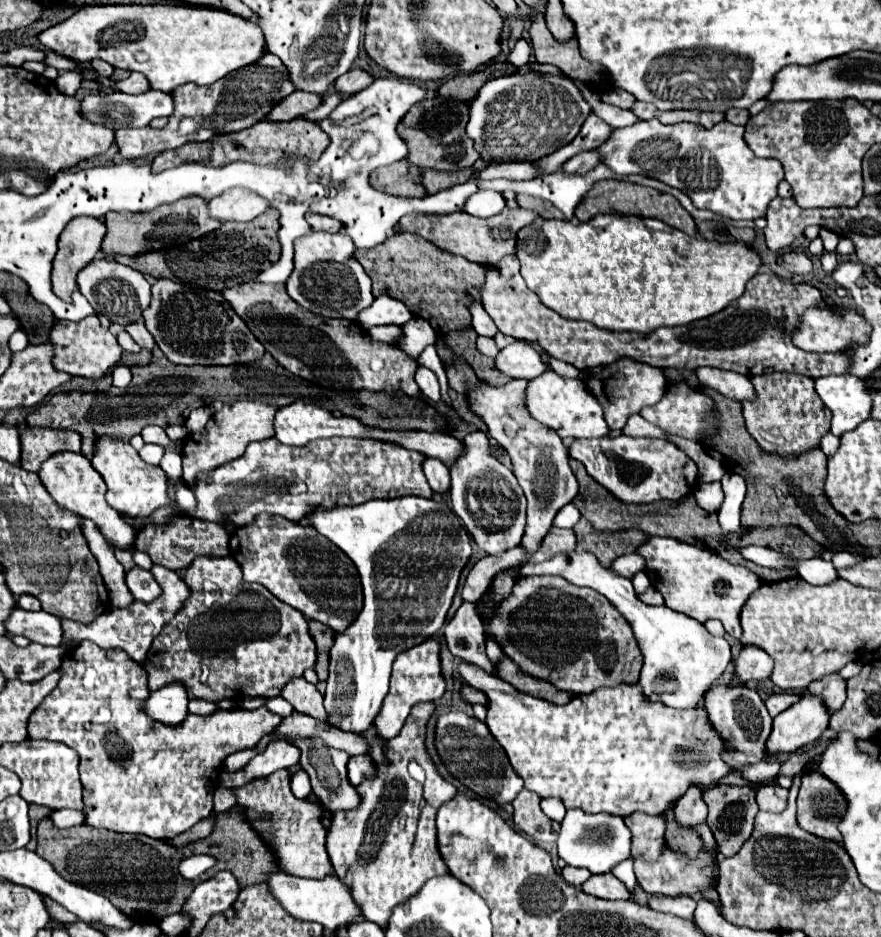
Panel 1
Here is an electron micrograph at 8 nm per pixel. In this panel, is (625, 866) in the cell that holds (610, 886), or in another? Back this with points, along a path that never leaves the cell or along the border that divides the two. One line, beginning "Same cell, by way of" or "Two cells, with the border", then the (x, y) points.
Two cells, with the border (611, 872), (633, 892)

